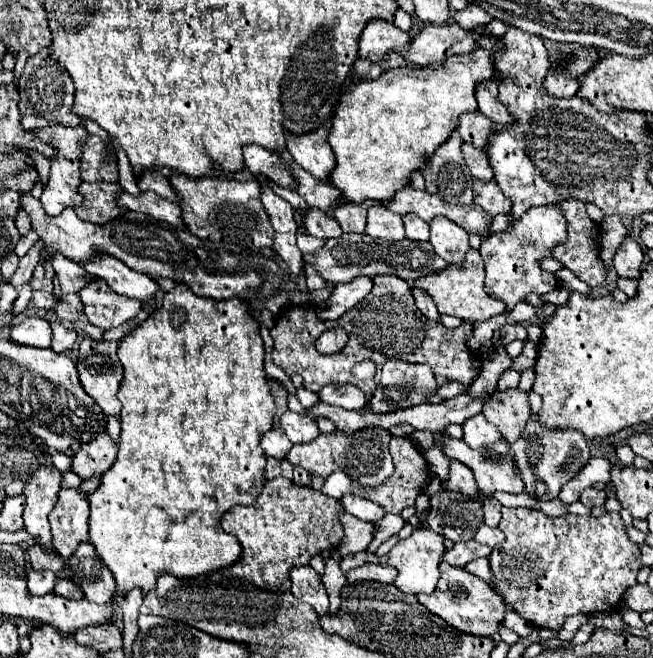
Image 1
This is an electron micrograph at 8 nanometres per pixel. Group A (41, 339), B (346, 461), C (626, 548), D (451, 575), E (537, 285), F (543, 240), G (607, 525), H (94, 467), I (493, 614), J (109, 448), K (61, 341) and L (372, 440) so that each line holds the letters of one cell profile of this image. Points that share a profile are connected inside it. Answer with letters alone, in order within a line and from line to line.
A
B L
C G
D I
E F
H J
K

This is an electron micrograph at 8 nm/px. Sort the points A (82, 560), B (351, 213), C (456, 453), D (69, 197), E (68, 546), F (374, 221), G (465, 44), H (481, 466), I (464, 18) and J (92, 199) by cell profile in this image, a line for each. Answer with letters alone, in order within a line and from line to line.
A
B
C H
D
E
F
G
I
J

